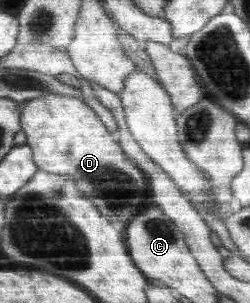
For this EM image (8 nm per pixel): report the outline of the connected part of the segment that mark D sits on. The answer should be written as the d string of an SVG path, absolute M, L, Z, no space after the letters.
M46 93L39 99L33 99L24 104L23 115L23 139L34 149L35 162L43 171L49 171L53 175L65 175L77 181L79 187L98 205L98 208L113 223L119 223L122 230L127 230L134 217L141 215L142 211L151 206L154 191L151 188L149 176L137 166L137 163L129 157L123 149L119 136L111 133L107 125L101 121L97 110L87 105L80 98L65 97L56 93Z

